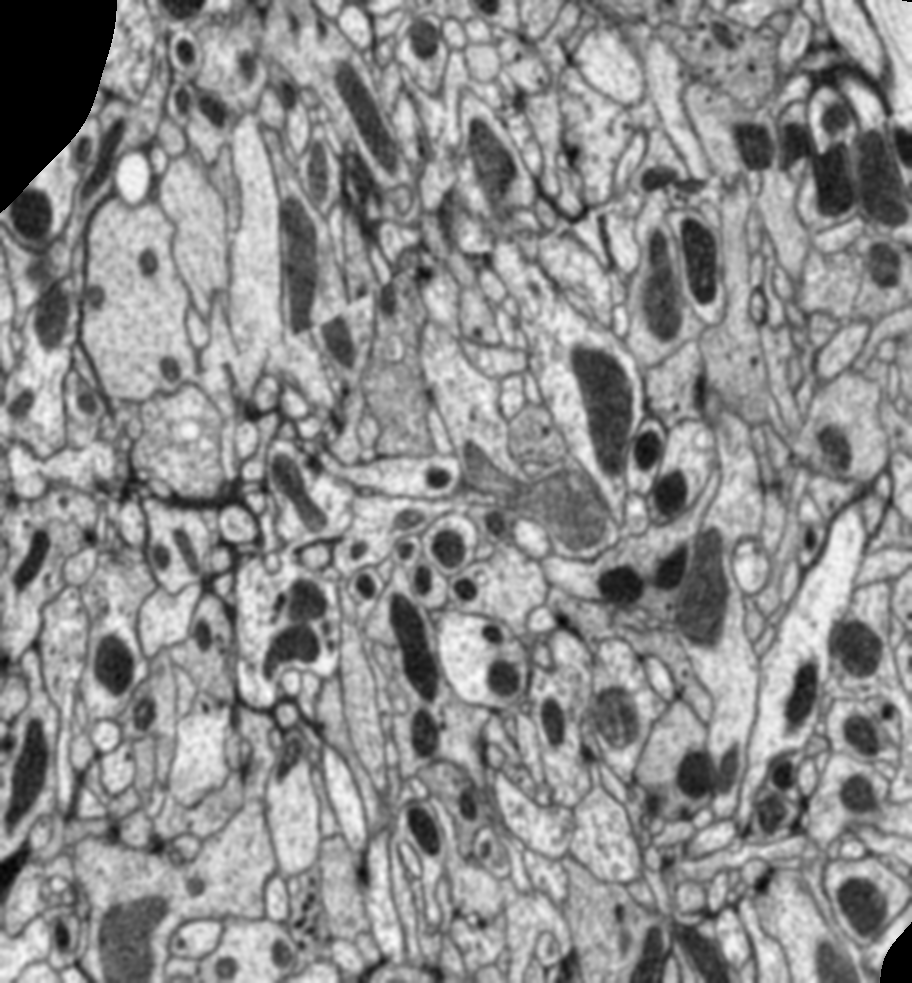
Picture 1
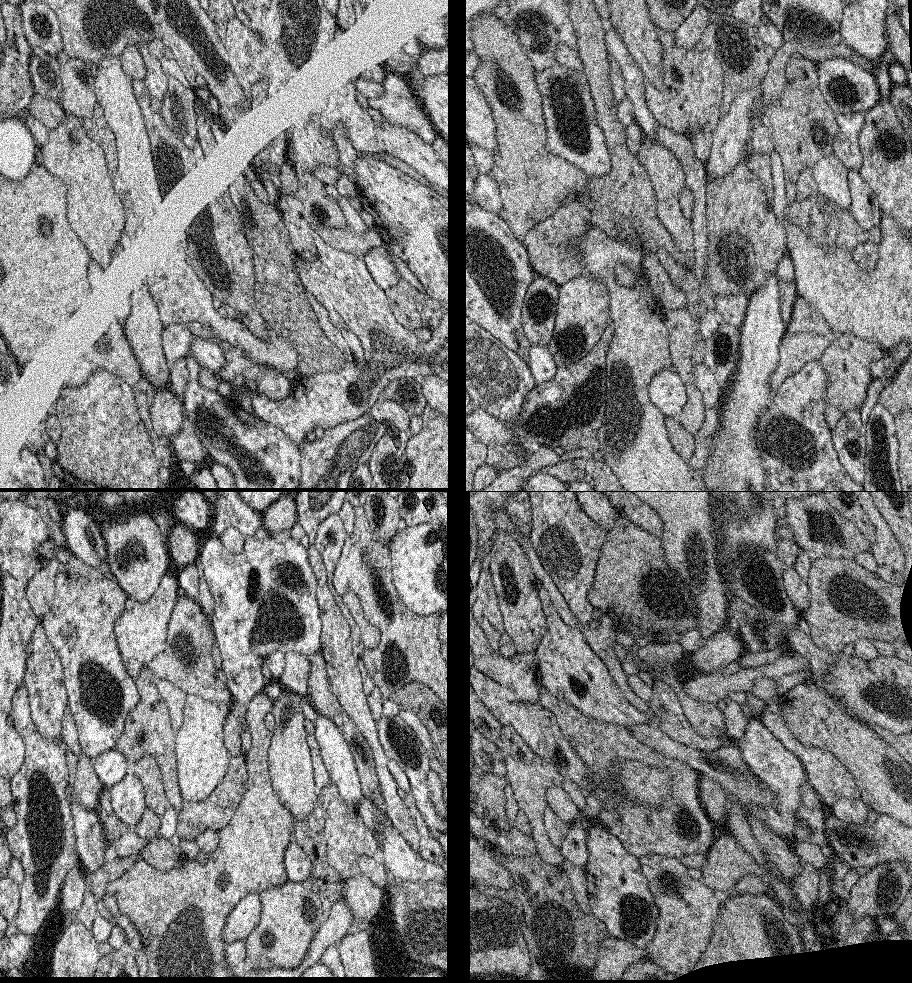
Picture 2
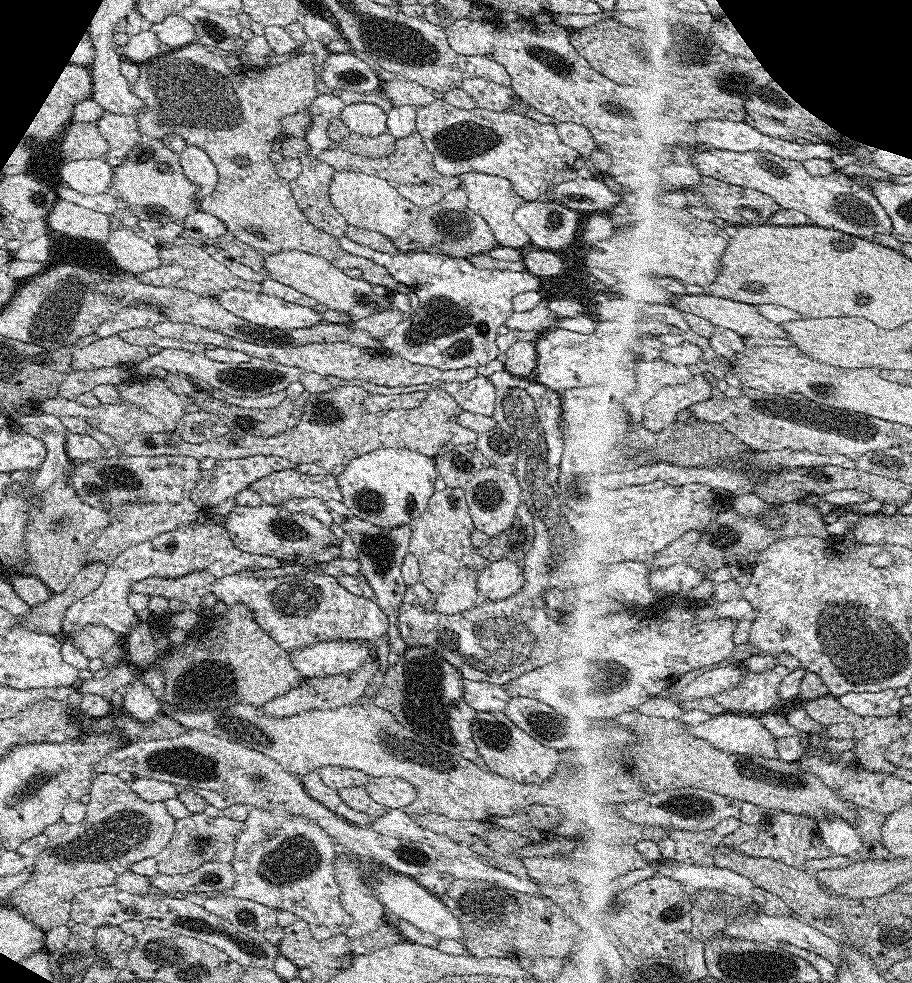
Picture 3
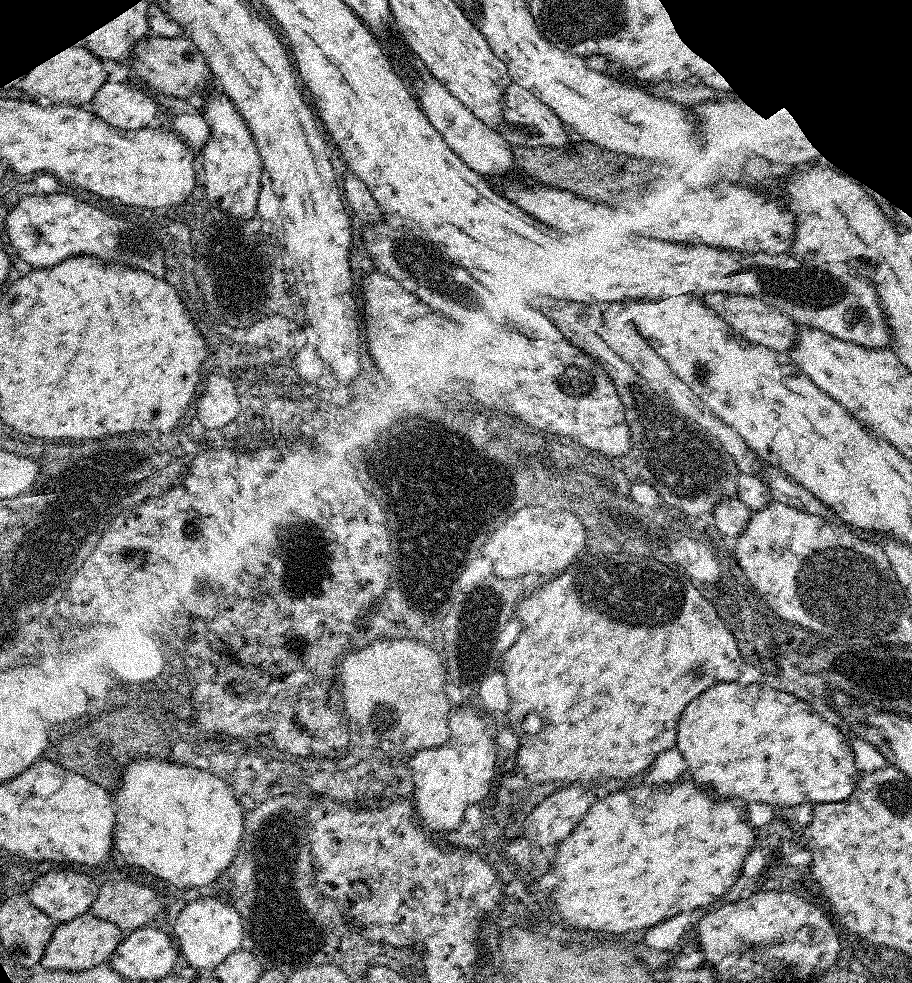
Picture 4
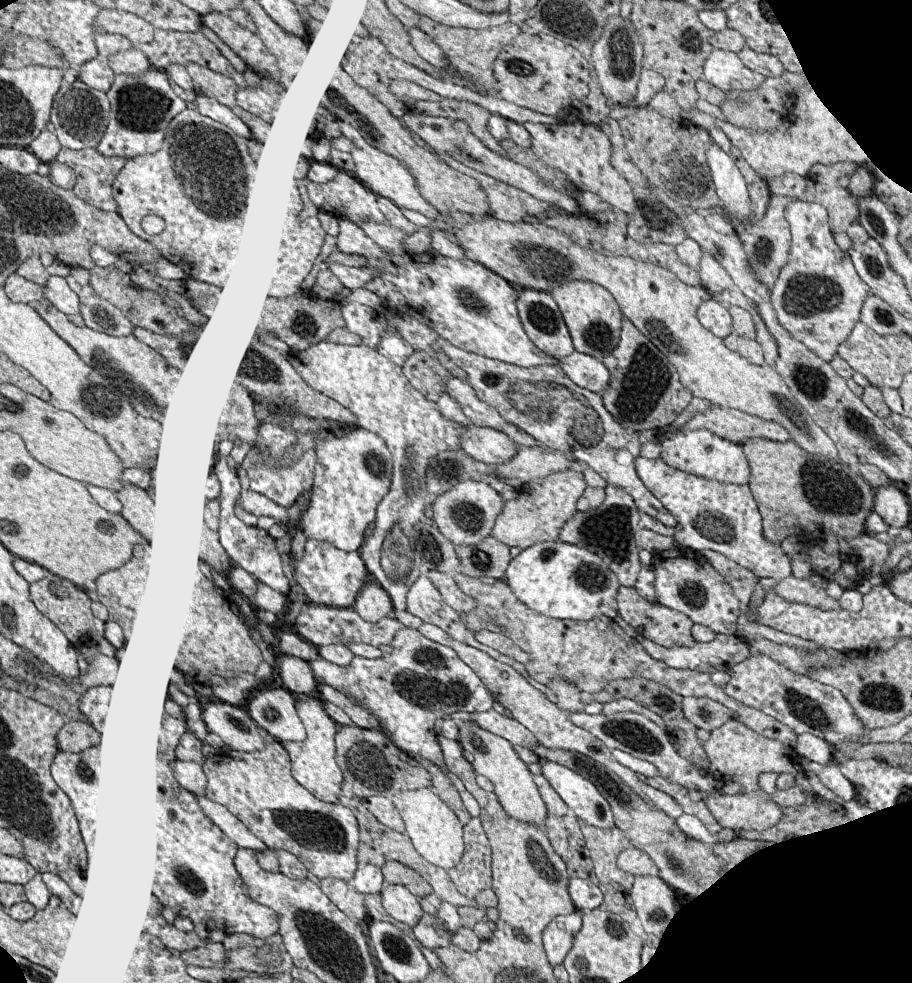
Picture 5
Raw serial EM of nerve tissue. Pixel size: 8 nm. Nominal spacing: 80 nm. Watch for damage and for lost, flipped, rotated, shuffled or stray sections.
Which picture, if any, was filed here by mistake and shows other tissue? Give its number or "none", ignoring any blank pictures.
4

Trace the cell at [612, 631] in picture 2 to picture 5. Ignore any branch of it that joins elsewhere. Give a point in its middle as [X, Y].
[791, 589]

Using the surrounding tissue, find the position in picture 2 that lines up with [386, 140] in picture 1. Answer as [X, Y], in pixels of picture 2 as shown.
[225, 63]

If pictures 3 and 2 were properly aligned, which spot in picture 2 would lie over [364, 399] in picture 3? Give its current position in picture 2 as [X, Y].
[367, 643]

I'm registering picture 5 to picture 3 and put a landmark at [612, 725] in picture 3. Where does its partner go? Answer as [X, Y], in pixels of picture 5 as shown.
[488, 257]

